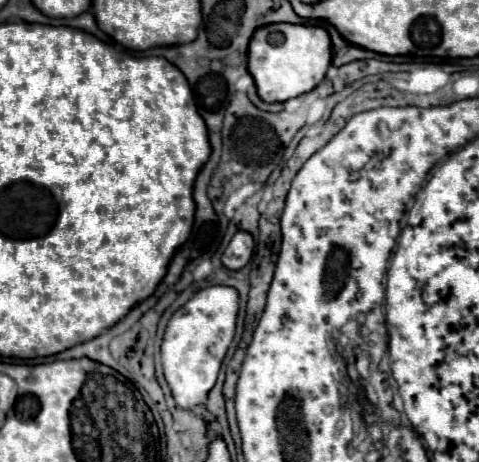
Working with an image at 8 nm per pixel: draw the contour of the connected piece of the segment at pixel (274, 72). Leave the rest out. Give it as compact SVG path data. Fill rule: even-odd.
M271 23L259 27L249 43L249 73L255 79L257 93L267 103L283 103L297 95L303 95L315 89L331 65L331 37L323 27L307 27L307 25L293 25L293 23Z

